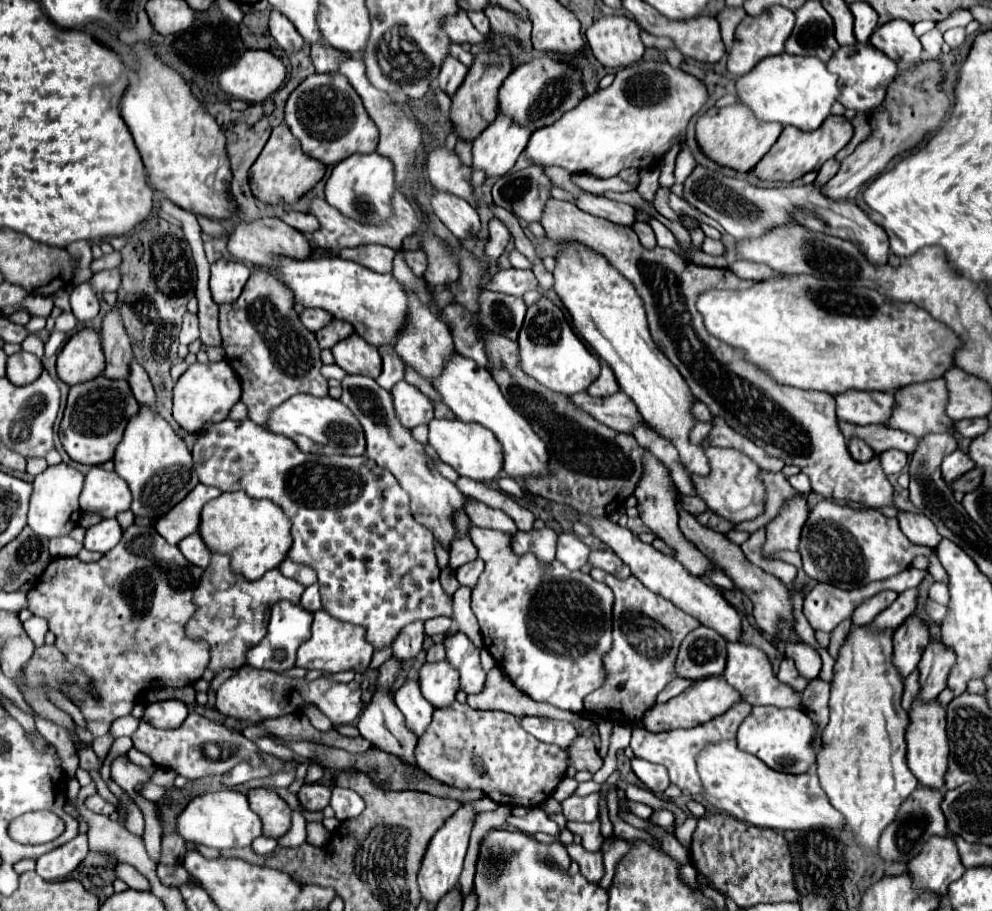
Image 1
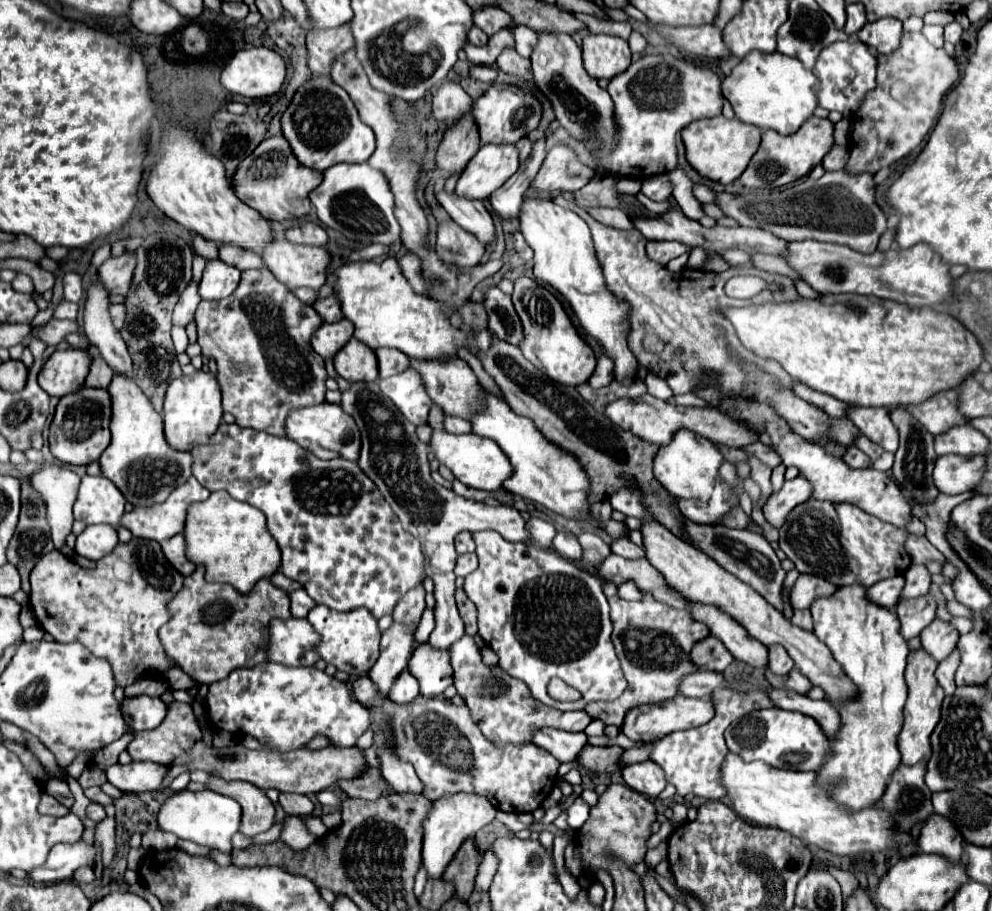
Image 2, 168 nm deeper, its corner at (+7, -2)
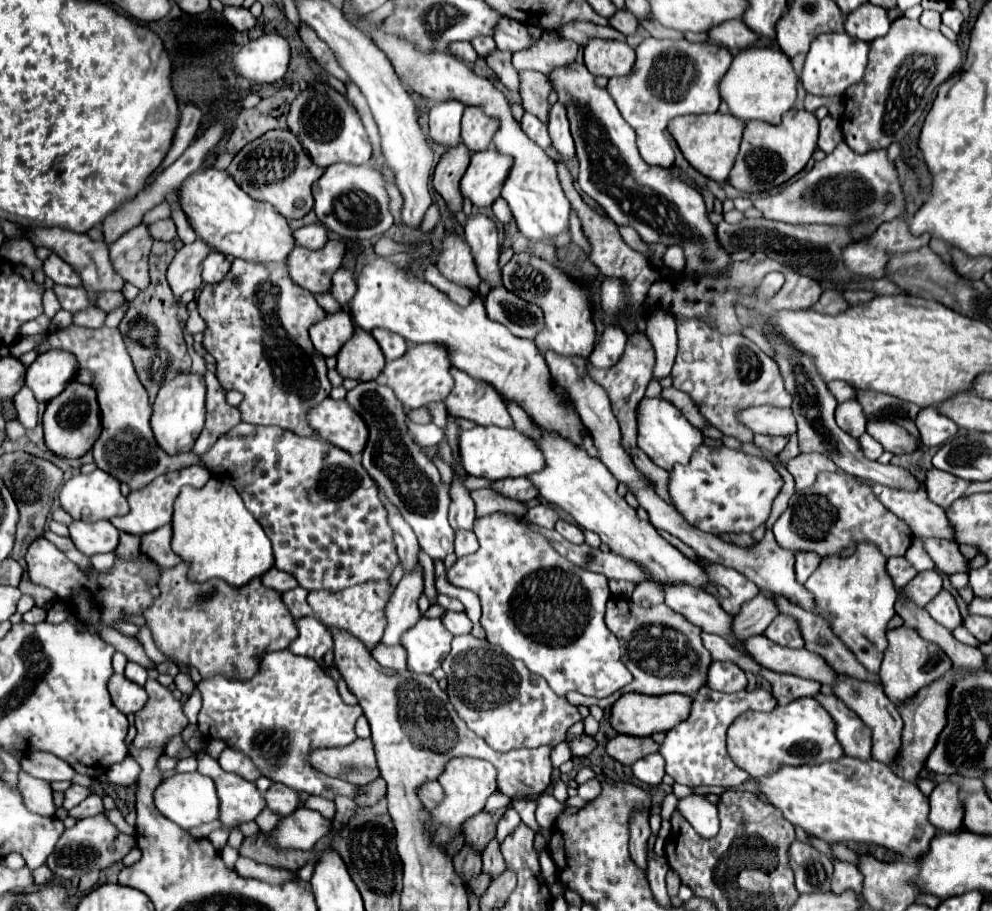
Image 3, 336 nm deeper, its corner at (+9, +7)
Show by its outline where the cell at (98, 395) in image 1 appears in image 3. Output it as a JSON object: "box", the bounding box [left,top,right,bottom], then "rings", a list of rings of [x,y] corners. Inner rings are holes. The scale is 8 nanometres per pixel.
{"box":[43,380,101,458],"rings":[[[73,380],[59,396],[47,402],[47,410],[43,414],[43,430],[45,430],[45,444],[53,454],[63,458],[85,456],[101,434],[101,410],[95,388]]]}

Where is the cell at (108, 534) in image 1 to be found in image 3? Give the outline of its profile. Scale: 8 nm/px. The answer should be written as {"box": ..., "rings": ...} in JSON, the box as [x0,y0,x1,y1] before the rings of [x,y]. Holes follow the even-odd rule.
{"box":[69,520,119,556],"rings":[[[75,520],[69,526],[69,532],[77,550],[87,556],[99,552],[115,552],[119,544],[119,530],[109,520],[97,520],[97,522]]]}

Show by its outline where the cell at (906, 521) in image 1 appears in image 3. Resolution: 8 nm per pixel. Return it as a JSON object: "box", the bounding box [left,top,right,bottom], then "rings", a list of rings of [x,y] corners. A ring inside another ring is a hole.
{"box":[921,538,967,574],"rings":[[[921,538],[921,542],[939,572],[943,574],[967,572],[967,560],[961,556],[957,542],[941,538]]]}

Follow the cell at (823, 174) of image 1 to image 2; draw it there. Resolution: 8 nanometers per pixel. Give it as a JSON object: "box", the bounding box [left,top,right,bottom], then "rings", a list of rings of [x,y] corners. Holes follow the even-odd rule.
{"box":[823,145,849,171],"rings":[[[833,145],[829,149],[829,153],[823,157],[825,171],[843,169],[847,165],[847,157],[849,157],[849,147],[847,145]]]}

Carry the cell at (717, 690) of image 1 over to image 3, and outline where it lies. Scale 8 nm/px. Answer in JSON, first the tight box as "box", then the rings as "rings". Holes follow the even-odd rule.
{"box":[611,694,691,736],"rings":[[[623,694],[611,710],[611,726],[619,734],[631,736],[651,736],[655,732],[669,732],[681,720],[687,720],[691,714],[691,696],[683,694],[665,694],[665,696],[641,696],[641,694]]]}

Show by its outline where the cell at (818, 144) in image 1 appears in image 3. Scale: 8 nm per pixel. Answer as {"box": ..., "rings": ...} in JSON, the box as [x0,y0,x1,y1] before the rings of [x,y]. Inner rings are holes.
{"box":[729,110,819,192],"rings":[[[789,110],[781,124],[767,124],[767,122],[747,122],[741,152],[735,160],[735,166],[729,174],[729,184],[741,192],[765,192],[773,186],[779,186],[801,172],[813,152],[817,150],[817,136],[819,136],[819,120],[813,112],[807,110]]]}

